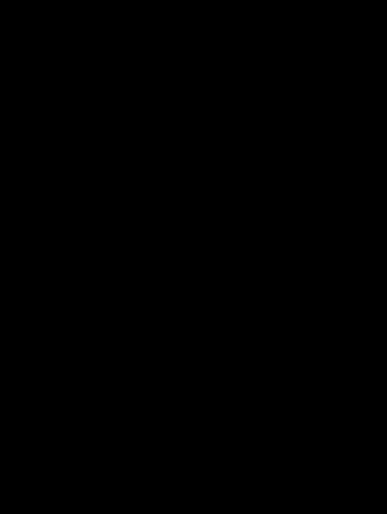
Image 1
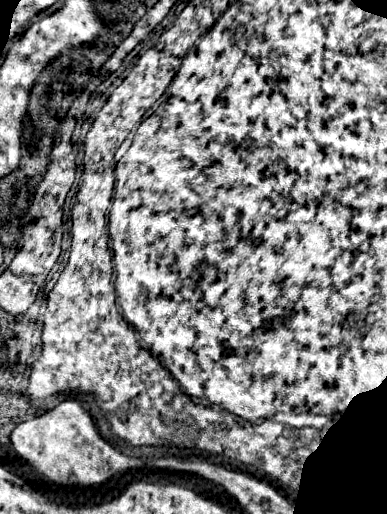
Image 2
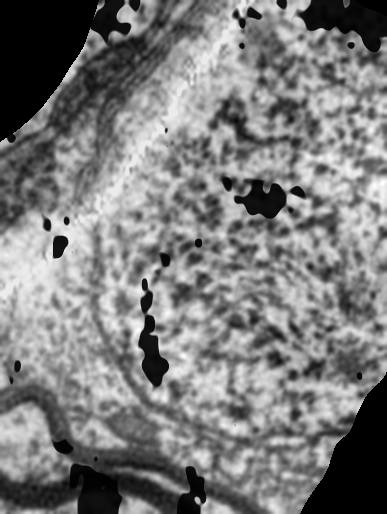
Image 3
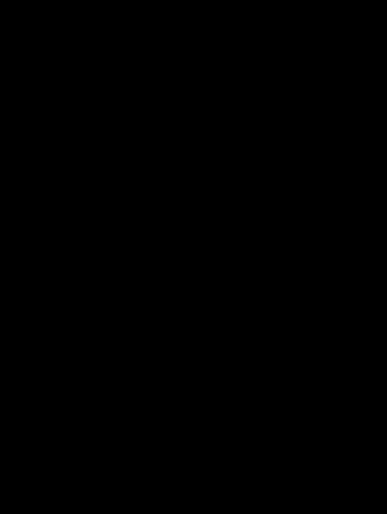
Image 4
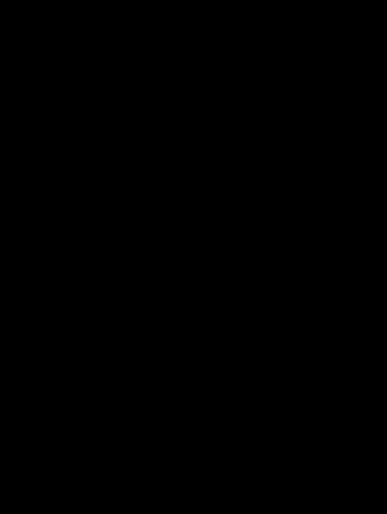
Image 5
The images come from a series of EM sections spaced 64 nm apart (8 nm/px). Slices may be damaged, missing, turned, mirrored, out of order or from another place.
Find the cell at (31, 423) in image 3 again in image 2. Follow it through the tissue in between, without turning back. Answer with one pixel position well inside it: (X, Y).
(65, 446)

